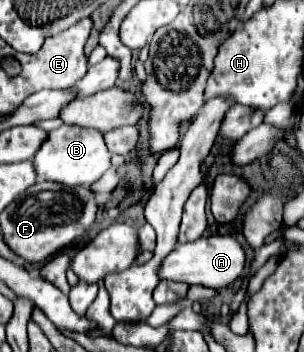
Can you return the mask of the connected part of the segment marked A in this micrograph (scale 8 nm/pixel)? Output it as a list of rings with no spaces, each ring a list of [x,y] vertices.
[[[211,235],[211,237],[201,237],[193,243],[177,245],[165,259],[159,269],[159,279],[161,281],[181,281],[189,285],[203,285],[211,289],[225,287],[233,283],[237,277],[241,277],[245,271],[245,253],[241,245],[233,237],[221,237],[221,235]]]

